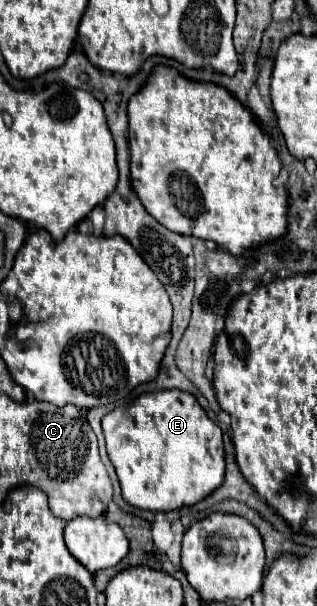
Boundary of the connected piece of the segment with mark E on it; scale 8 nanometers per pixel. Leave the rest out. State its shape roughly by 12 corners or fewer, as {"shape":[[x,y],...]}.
{"shape":[[191,393],[101,425],[123,499],[165,513],[223,483],[223,433]]}

